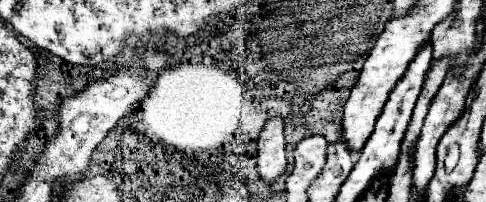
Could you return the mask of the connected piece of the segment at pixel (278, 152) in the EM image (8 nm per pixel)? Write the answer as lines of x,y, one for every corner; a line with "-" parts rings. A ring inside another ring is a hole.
272,115
272,119
266,121
258,139
258,173
264,183
272,183
284,173
284,147
284,119
280,115

